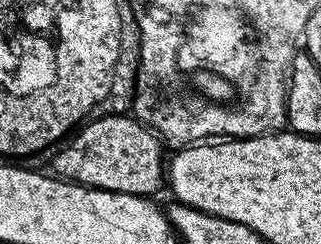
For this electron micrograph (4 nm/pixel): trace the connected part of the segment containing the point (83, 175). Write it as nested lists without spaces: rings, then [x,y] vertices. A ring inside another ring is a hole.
[[[102,114],[100,118],[90,118],[68,142],[56,148],[52,170],[60,178],[83,187],[97,187],[101,191],[128,195],[156,196],[156,191],[167,183],[167,163],[164,158],[161,160],[162,140],[128,114]]]

